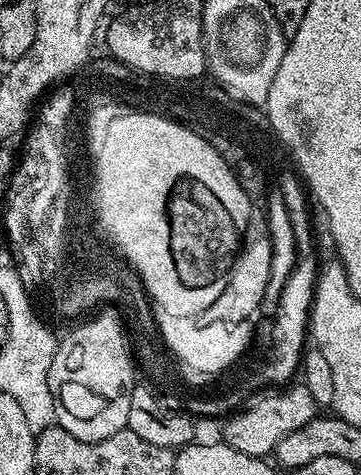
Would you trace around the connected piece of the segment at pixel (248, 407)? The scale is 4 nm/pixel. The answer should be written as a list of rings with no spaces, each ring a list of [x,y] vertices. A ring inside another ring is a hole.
[[[293,386],[264,390],[256,394],[246,405],[227,415],[222,420],[222,442],[237,449],[237,453],[245,453],[249,457],[262,459],[270,456],[278,443],[285,437],[289,437],[289,433],[293,433],[293,429],[301,429],[301,425],[316,419],[321,411],[319,404],[313,401],[313,393],[309,393],[307,387]],[[263,393],[264,395],[261,395]]]

